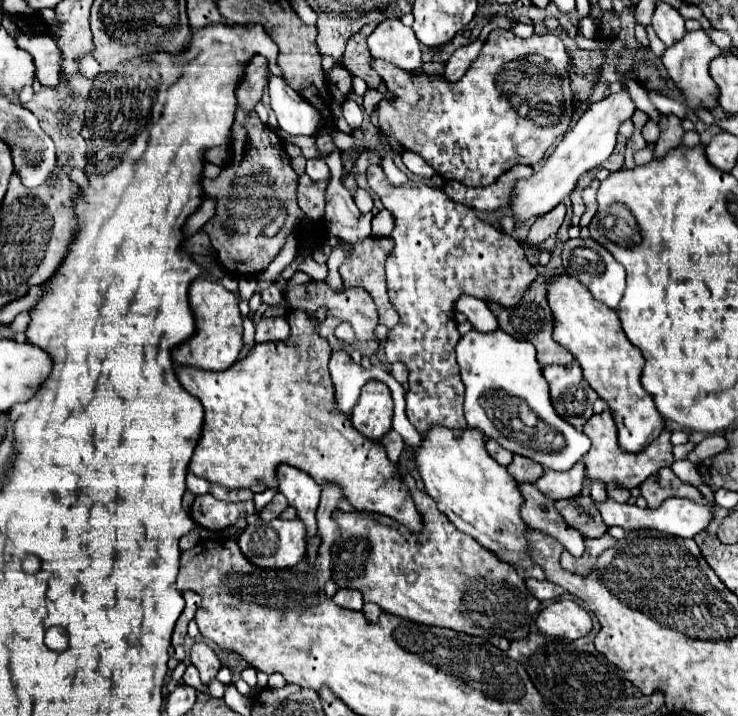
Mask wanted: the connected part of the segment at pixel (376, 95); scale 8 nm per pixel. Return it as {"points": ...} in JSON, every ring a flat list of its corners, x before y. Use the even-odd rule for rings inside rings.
{"points":[[367,88,367,92,363,94,363,108,365,112,373,112,377,108,377,104,383,100,383,94,379,90,373,90,373,88]]}

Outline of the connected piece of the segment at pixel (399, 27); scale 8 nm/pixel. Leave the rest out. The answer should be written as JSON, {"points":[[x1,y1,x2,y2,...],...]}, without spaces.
{"points":[[385,18,367,38,367,44,373,58,387,60,411,72,423,66,419,40,415,38,415,32,399,18]]}

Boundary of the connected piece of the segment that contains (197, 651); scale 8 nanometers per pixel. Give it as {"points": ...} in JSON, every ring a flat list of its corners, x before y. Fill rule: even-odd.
{"points":[[203,642,193,644,193,648,191,648,191,662,199,670,201,682,205,686,209,686,209,682,215,680,219,668,221,668,221,662,219,662,217,654,207,644,203,644]]}

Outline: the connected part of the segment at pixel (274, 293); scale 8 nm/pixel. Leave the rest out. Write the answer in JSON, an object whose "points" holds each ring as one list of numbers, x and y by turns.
{"points":[[271,286,271,288,267,288,265,292,261,292,261,300,263,300,263,304,267,304,267,306,277,306,277,304,283,300,283,296,281,296,281,292,279,292,279,286]]}

